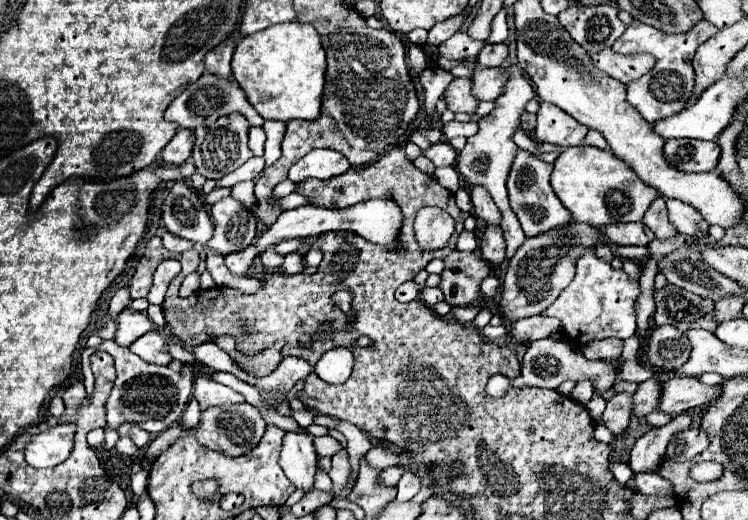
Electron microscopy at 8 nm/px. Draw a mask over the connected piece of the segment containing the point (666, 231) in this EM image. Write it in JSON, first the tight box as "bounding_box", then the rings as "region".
{"bounding_box":[642,194,676,238],"region":[[[658,194],[654,198],[654,204],[650,204],[642,222],[656,234],[656,238],[672,238],[676,234],[674,226],[668,220],[668,212],[666,212],[666,204],[664,204],[662,194]]]}

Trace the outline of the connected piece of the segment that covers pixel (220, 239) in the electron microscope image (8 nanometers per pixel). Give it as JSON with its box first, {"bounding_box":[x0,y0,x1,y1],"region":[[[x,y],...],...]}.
{"bounding_box":[208,198,258,256],"region":[[[222,198],[212,206],[210,214],[214,222],[214,236],[210,238],[208,248],[226,256],[252,244],[258,222],[254,210],[246,210],[234,198]]]}

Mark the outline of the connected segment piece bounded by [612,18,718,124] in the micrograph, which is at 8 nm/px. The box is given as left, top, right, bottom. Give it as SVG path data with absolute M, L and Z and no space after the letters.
M706 18L698 20L686 34L662 34L654 26L642 24L634 20L626 32L614 42L612 50L618 54L636 54L636 52L646 52L656 58L656 66L650 70L650 74L644 74L642 78L628 82L626 92L628 92L628 102L642 114L646 122L656 122L660 118L672 116L678 110L686 106L686 102L692 96L694 90L694 70L692 70L692 56L702 44L702 40L708 40L718 28L710 24Z

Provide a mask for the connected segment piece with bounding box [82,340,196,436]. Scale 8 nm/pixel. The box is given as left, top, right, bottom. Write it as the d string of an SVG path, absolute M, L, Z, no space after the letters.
M104 340L96 348L86 348L82 352L82 360L88 360L90 354L96 350L108 352L116 362L116 372L118 372L114 388L104 406L106 422L110 428L118 428L120 424L138 424L148 434L158 436L162 430L174 426L182 418L184 408L194 392L196 376L190 364L184 364L180 372L174 372L168 366L158 366L158 364L150 364L142 360L140 356L132 354L128 348L118 346L114 340Z

